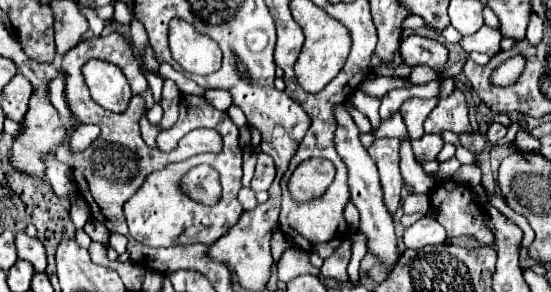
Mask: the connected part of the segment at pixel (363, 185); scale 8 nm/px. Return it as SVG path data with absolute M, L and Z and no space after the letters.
M344 103L334 107L334 115L336 115L336 133L334 133L334 145L336 151L340 155L340 159L346 163L348 167L348 191L350 191L350 201L358 207L360 211L360 225L358 231L366 237L366 247L368 251L378 257L378 261L382 265L388 267L388 271L394 269L394 265L398 263L398 249L396 249L396 231L392 225L392 217L388 215L384 203L382 203L382 191L380 191L380 179L378 179L378 171L376 165L372 161L372 157L368 155L368 151L364 149L364 145L360 143L360 129L354 123L350 111L346 109Z

